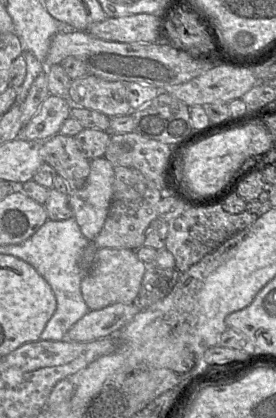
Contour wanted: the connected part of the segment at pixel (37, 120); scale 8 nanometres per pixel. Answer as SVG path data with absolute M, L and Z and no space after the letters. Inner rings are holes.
M50 94L37 113L24 125L20 137L43 142L58 134L61 125L70 116L71 106L67 97Z

